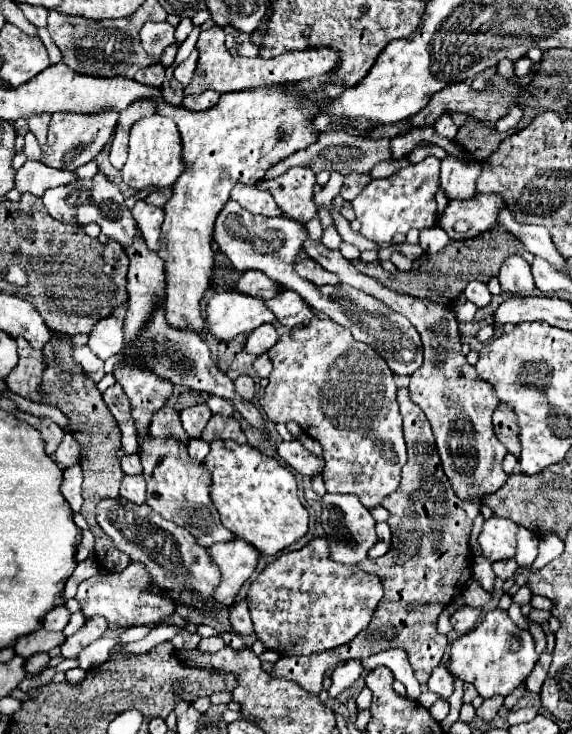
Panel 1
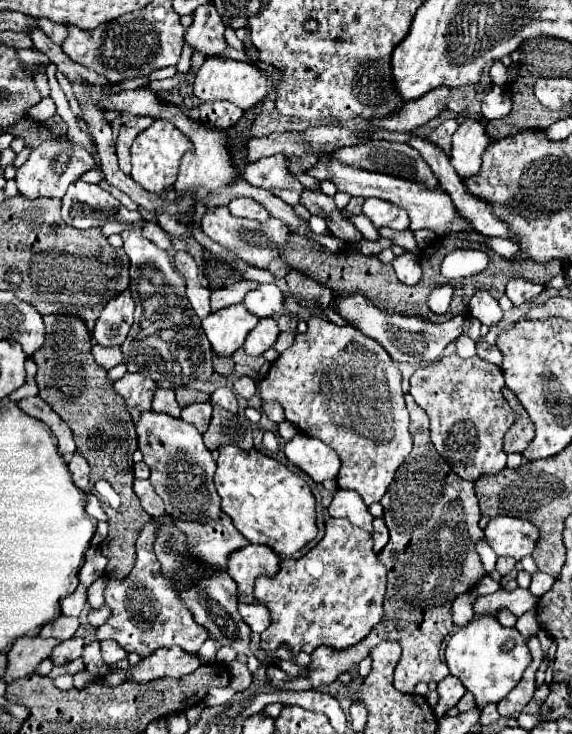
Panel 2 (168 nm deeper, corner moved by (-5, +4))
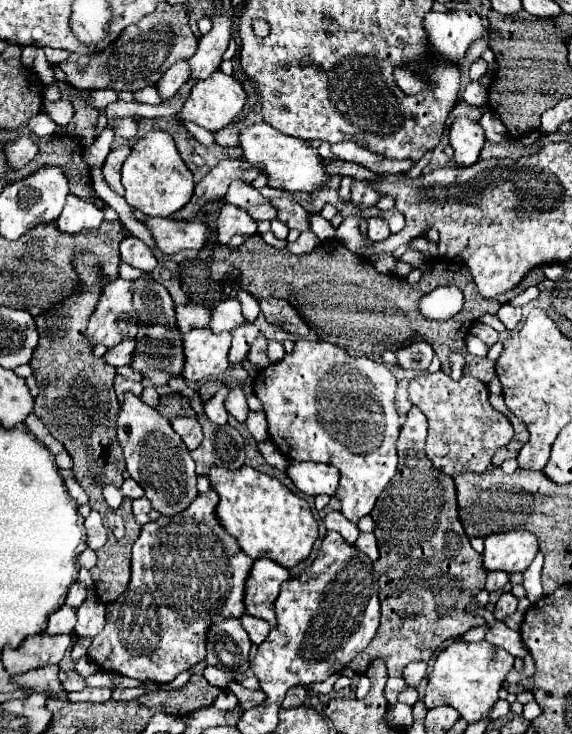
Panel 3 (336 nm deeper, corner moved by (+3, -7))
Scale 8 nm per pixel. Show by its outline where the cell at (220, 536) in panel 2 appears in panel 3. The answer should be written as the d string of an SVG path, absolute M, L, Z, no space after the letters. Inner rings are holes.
M208 490L200 494L182 514L174 518L158 518L142 526L138 540L132 546L132 578L126 592L112 604L108 604L106 628L100 632L90 648L88 658L102 670L118 672L136 680L170 682L180 672L192 668L206 658L206 632L212 622L244 614L244 580L252 566L252 558L246 556L236 540L226 534L214 516L218 494Z

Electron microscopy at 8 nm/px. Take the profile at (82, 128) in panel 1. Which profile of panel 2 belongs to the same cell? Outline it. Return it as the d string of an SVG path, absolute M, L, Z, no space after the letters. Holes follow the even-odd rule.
M48 141L30 153L28 161L16 171L14 179L16 179L16 187L18 187L20 195L24 195L26 199L36 199L36 197L62 199L68 185L78 181L86 171L90 171L94 167L96 167L96 161L86 149L82 149L70 141Z

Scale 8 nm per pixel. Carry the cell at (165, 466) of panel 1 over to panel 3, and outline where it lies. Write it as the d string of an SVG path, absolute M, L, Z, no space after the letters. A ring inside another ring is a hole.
M126 394L124 406L118 412L118 442L124 450L126 470L144 488L146 498L162 516L174 516L184 512L198 496L196 490L196 466L190 450L182 438L174 432L170 422L162 418L154 408L144 404L138 396Z

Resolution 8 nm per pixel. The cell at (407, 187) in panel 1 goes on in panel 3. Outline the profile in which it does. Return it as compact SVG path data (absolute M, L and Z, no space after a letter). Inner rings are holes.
M368 218L366 222L368 222L368 238L372 242L378 242L390 236L390 228L384 218Z

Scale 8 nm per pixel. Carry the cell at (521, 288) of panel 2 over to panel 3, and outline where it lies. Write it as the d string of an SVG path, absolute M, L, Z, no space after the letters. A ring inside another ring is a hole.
M502 304L496 316L506 326L506 330L514 330L522 320L522 308L520 306L512 306L512 304Z

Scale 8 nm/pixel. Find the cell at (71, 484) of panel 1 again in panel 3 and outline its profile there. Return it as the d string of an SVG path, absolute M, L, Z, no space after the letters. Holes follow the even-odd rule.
M90 512L86 522L84 522L84 528L86 528L86 534L88 534L88 546L98 550L106 544L106 538L108 538L108 530L102 522L102 516L98 512Z

